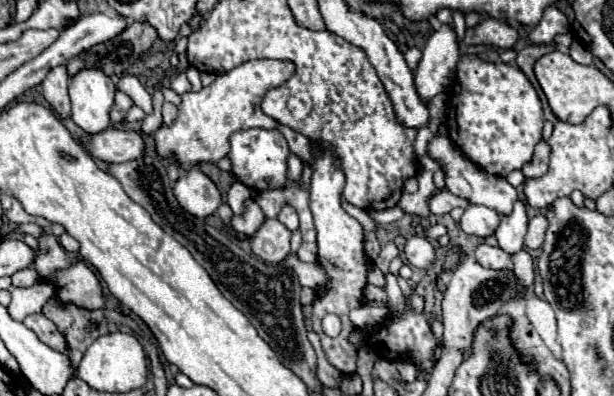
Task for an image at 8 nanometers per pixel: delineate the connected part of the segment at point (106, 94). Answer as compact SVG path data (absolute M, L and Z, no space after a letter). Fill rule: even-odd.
M80 71L70 79L72 121L86 133L100 133L110 127L116 85L102 71Z

